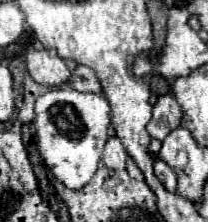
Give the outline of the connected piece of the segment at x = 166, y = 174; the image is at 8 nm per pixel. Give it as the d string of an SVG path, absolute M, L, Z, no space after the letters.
M159 158L155 160L155 176L161 180L161 184L169 192L177 190L177 174L175 174L175 170L169 164L165 164L163 160L159 160Z

